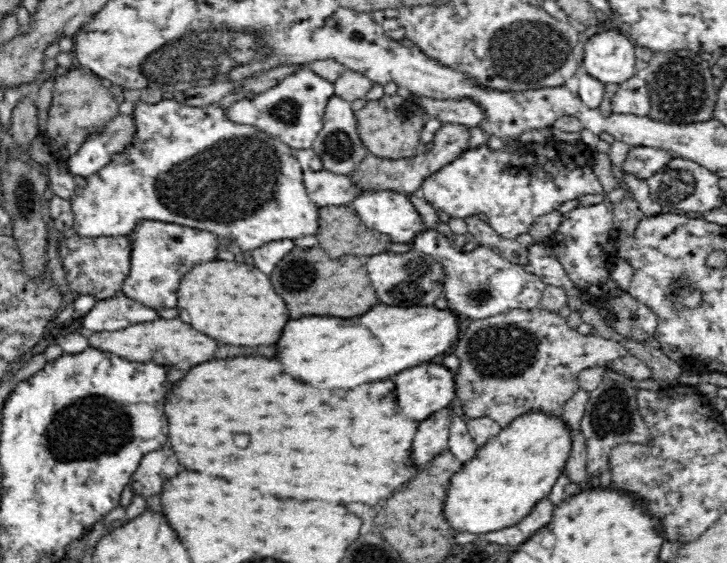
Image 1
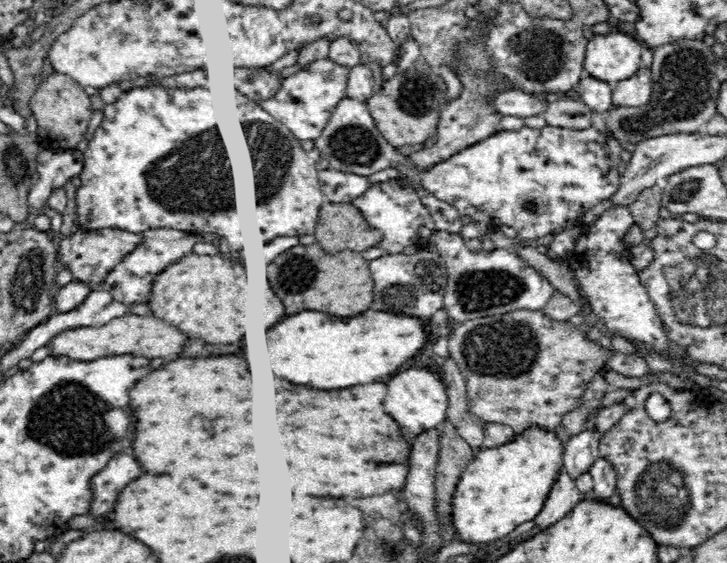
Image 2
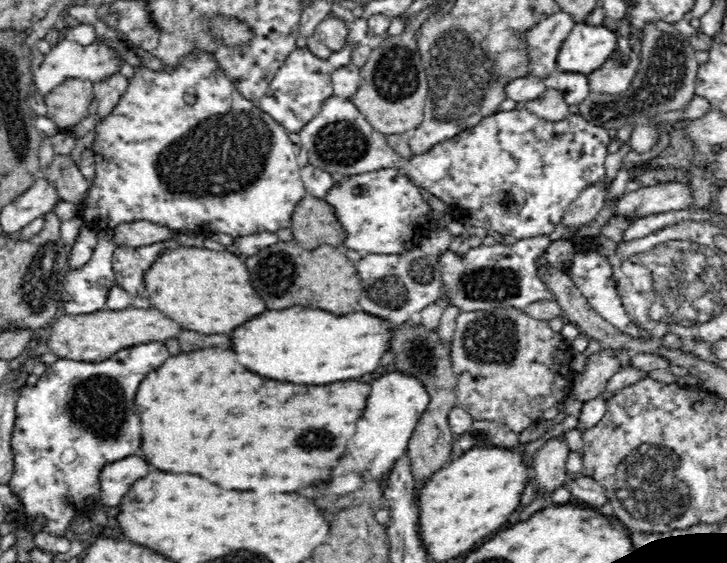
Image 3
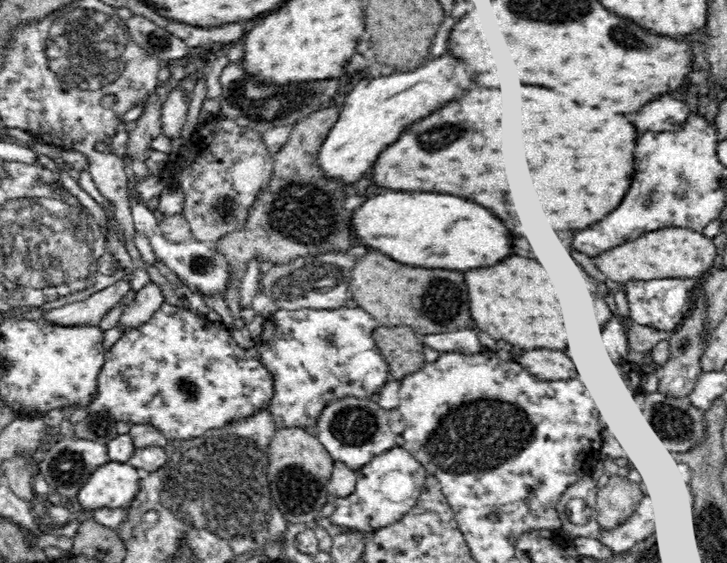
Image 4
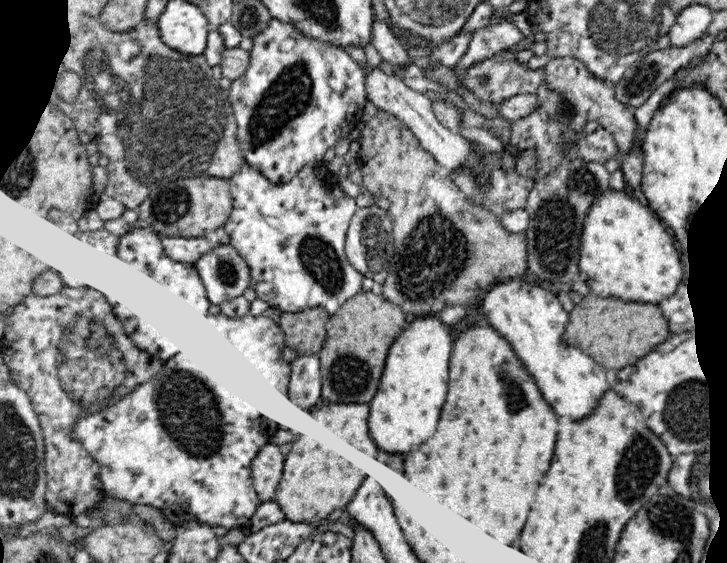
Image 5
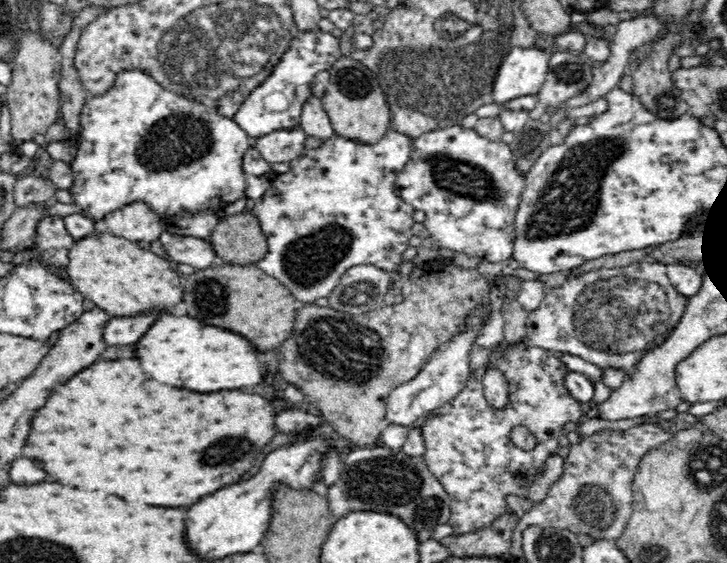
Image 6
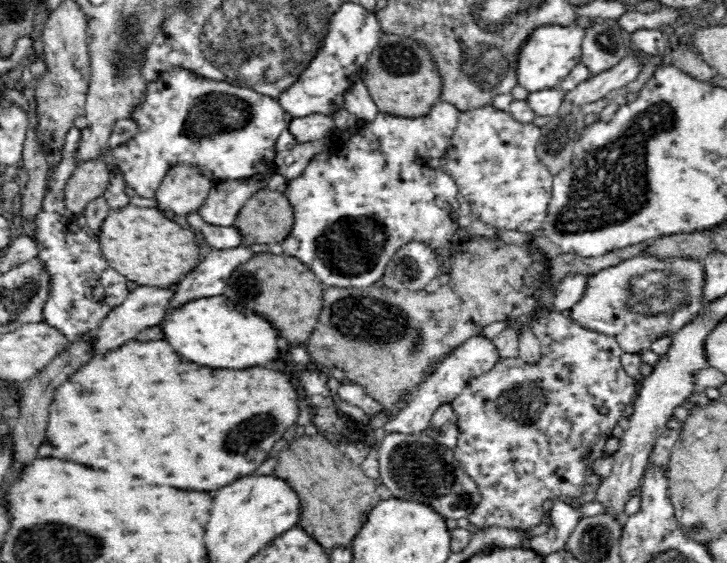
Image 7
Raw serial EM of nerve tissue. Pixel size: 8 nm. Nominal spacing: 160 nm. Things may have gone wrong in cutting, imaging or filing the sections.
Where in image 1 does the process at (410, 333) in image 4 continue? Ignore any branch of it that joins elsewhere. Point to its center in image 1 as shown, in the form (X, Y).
(341, 231)

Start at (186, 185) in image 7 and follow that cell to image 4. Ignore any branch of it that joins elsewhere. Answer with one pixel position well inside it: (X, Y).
(551, 364)

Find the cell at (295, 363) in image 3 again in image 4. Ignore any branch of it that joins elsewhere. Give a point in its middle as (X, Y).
(440, 230)

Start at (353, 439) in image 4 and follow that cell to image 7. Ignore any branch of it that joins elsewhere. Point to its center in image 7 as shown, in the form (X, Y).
(315, 128)

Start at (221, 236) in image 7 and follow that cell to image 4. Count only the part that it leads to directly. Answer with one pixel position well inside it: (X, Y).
(463, 340)

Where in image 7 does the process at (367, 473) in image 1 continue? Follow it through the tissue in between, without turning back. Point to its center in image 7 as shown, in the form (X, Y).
(188, 427)

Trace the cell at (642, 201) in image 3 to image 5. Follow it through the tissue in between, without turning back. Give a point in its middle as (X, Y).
(389, 48)

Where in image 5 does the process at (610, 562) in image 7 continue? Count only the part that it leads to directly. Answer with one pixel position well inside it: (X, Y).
(651, 71)

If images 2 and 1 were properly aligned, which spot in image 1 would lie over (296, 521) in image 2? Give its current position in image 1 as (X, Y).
(280, 523)

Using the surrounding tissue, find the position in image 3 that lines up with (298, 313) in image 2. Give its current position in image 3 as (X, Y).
(292, 311)

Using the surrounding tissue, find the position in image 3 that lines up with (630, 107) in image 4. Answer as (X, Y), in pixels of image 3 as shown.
(135, 477)

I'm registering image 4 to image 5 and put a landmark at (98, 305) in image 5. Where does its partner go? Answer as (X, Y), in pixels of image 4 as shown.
(373, 541)

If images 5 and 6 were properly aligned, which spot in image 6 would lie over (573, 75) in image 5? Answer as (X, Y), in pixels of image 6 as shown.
(541, 468)

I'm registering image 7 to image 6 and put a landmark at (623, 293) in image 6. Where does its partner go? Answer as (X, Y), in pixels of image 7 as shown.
(665, 274)

